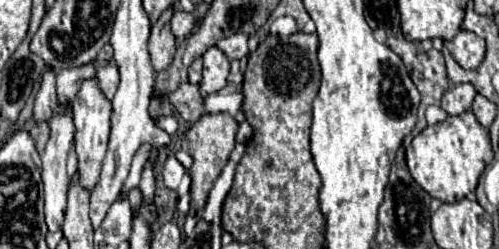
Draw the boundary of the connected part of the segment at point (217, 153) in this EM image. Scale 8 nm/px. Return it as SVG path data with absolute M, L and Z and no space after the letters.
M205 115L197 123L191 125L183 139L183 149L193 157L193 165L189 169L191 175L191 211L189 215L197 215L205 207L205 197L209 195L209 189L213 187L213 181L221 175L221 169L225 167L225 161L229 161L229 155L235 147L235 133L237 123L231 115Z

